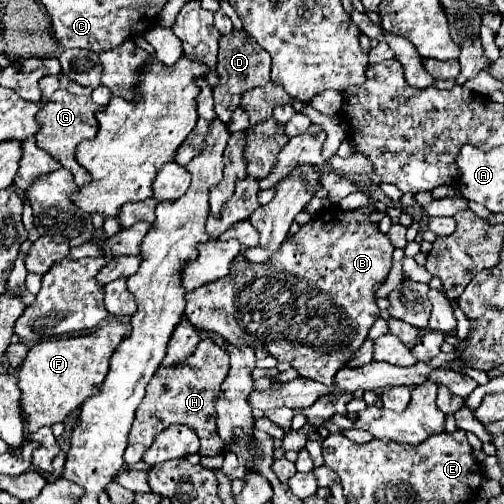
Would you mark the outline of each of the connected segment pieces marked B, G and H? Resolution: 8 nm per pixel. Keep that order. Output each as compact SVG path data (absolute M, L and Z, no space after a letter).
M331 207L321 217L301 225L301 229L283 241L265 263L249 263L243 253L239 253L227 277L185 295L185 315L197 329L209 329L233 345L263 347L277 361L289 361L299 377L333 385L335 373L355 357L371 325L379 317L375 293L391 269L395 247L377 225L369 223L371 211L371 207L361 207L357 211Z
M57 91L53 93L47 103L39 109L37 113L37 123L41 125L41 129L37 131L35 139L37 139L37 147L41 147L43 151L47 151L55 161L61 163L61 167L69 169L73 173L73 181L75 185L87 185L89 183L89 175L87 171L77 165L75 161L75 149L81 143L81 139L89 139L95 137L97 133L97 121L95 121L95 109L99 109L99 105L95 105L91 99L87 97L75 97L71 93L65 91Z
M201 339L195 353L189 355L181 363L173 363L171 367L159 367L153 375L153 379L147 385L147 393L135 413L135 421L129 433L129 445L125 449L125 463L133 465L139 463L143 453L151 447L153 439L165 431L173 423L181 423L191 427L199 439L201 449L199 455L213 457L223 453L225 443L217 435L217 413L215 413L215 399L221 391L221 381L225 379L225 373L229 373L229 353L215 345L211 339Z

